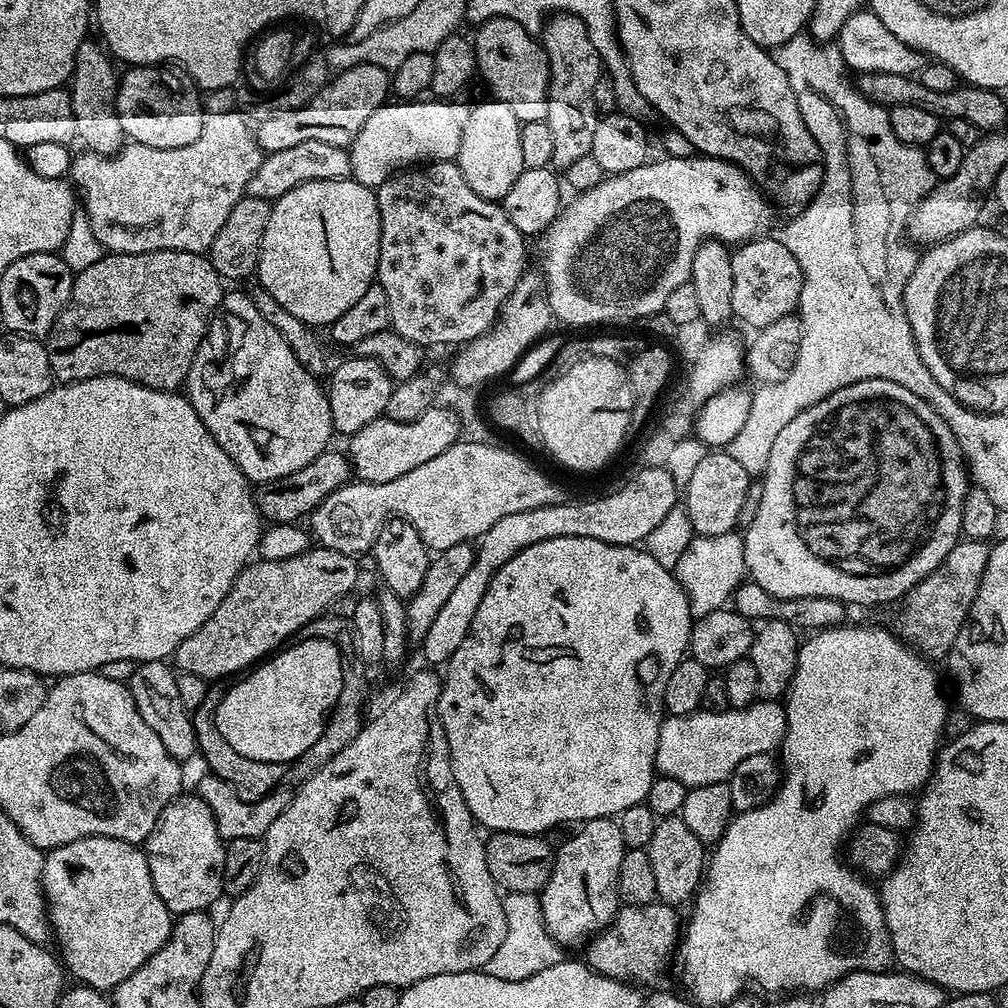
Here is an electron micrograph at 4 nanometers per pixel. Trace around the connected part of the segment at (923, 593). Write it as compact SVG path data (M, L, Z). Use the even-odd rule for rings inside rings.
M961 539L950 550L948 557L904 597L903 639L929 661L943 661L954 646L978 594L989 551L989 545L983 540Z

